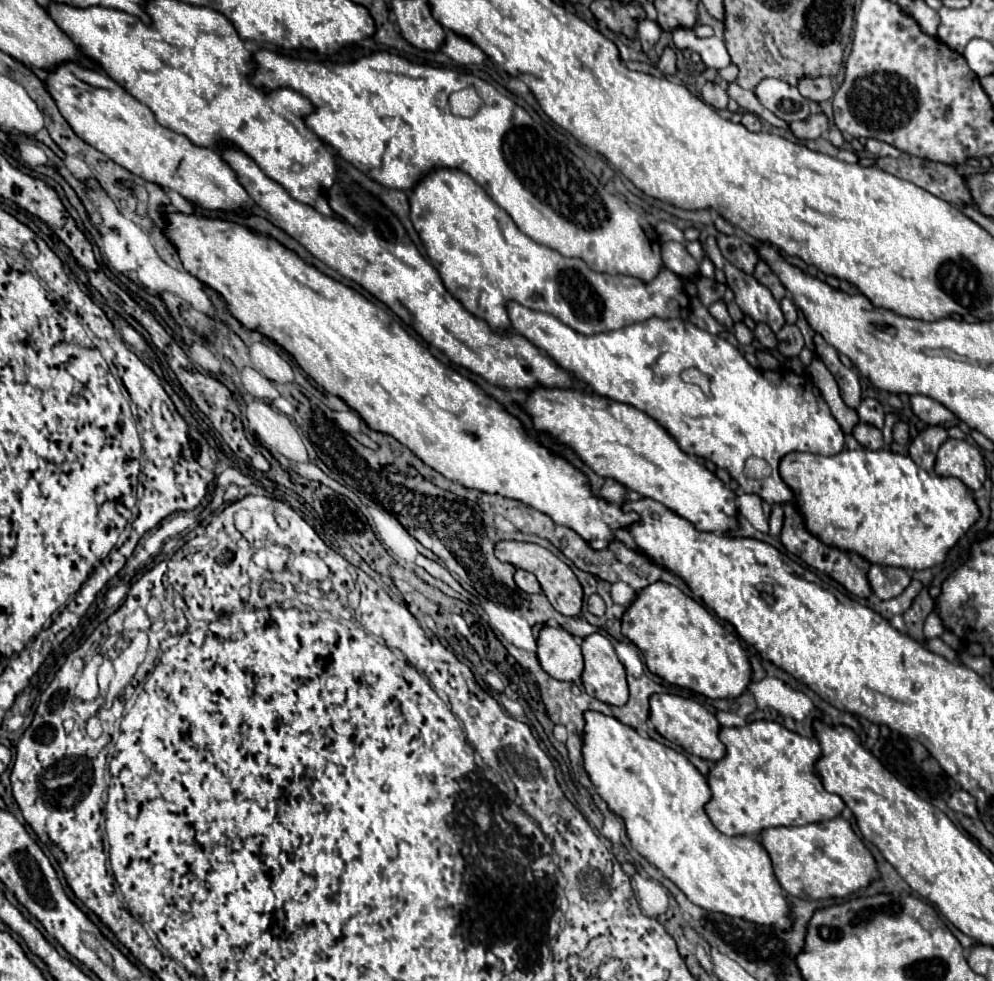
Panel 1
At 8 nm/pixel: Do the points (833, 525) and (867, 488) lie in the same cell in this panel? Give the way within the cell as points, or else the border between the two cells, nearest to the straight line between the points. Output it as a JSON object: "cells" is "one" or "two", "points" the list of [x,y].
{"cells":"one","points":[[835,512]]}

